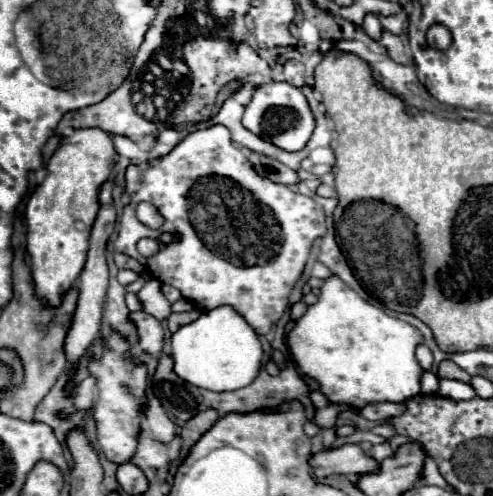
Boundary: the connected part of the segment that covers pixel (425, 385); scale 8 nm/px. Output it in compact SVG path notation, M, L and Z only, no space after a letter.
M422 371L420 387L422 387L422 393L438 393L438 377L430 371Z

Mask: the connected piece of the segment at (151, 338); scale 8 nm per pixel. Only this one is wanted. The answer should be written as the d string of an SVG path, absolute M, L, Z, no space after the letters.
M136 311L132 313L132 319L136 321L138 325L138 337L140 337L140 347L146 351L146 353L152 353L152 355L158 355L162 351L162 343L164 343L164 329L162 329L162 323L144 313L144 311Z

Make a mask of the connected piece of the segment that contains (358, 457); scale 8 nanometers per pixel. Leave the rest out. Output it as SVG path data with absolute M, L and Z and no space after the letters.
M342 445L336 449L316 453L312 455L310 465L318 479L328 475L362 477L362 475L380 471L380 463L374 457L366 455L360 445Z

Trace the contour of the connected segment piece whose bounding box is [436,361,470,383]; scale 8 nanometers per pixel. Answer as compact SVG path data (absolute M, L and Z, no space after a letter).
M442 361L438 365L438 373L436 375L438 377L446 377L446 379L458 379L458 381L464 381L464 383L468 383L468 379L470 379L470 375L466 371L462 371L458 365L454 365L452 361Z

